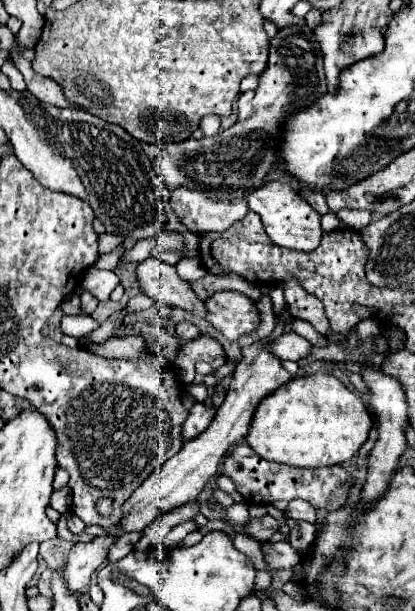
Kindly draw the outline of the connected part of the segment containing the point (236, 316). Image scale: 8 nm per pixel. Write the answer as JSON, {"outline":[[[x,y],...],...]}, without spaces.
{"outline":[[[216,292],[214,296],[210,296],[206,302],[206,320],[228,340],[238,340],[242,334],[250,334],[258,328],[260,324],[260,318],[258,318],[258,310],[256,310],[256,304],[246,298],[244,294],[240,292]]]}

